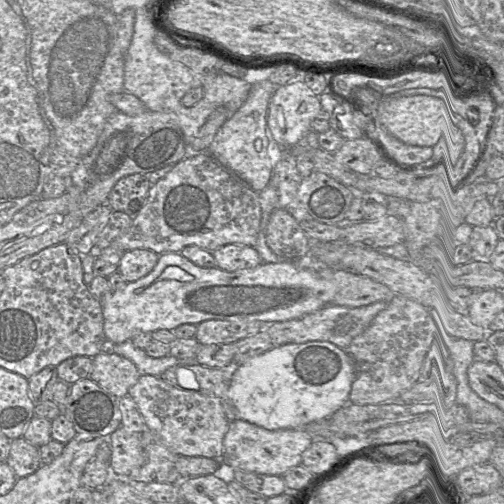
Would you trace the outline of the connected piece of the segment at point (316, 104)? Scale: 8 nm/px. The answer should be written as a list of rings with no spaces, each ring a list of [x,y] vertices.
[[[303,82],[278,86],[267,112],[267,126],[282,148],[297,145],[312,131],[312,122],[322,113],[319,96]]]

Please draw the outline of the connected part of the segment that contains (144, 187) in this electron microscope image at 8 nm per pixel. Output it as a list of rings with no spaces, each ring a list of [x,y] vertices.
[[[144,174],[125,176],[113,186],[106,204],[113,211],[120,211],[134,218],[145,202],[152,185]]]

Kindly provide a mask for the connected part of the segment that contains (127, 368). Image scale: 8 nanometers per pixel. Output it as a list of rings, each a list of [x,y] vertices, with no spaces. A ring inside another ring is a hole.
[[[111,351],[101,352],[92,360],[89,378],[118,398],[128,396],[130,388],[141,376],[132,361]]]

